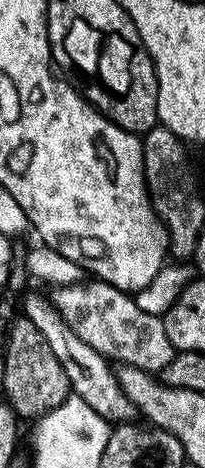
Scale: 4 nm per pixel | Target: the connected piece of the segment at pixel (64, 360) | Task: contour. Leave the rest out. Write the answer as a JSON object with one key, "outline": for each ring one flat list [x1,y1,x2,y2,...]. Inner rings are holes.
{"outline":[[29,292,24,295,23,299,25,299,23,317,31,320,31,324,35,324,35,328,39,328,39,332,43,332,43,340,47,340,51,352,55,352,55,360,59,360,59,364,63,364,63,372,67,372,71,394,83,400,92,411,97,412,110,424,132,423,138,417,138,412,131,404,131,400,127,400,123,388,119,388,110,359,95,352,95,348,91,348,91,344,79,340,79,336,75,336,75,332,71,332,71,328,63,320,63,316,59,316,59,312,46,295,44,298,41,294]]}

